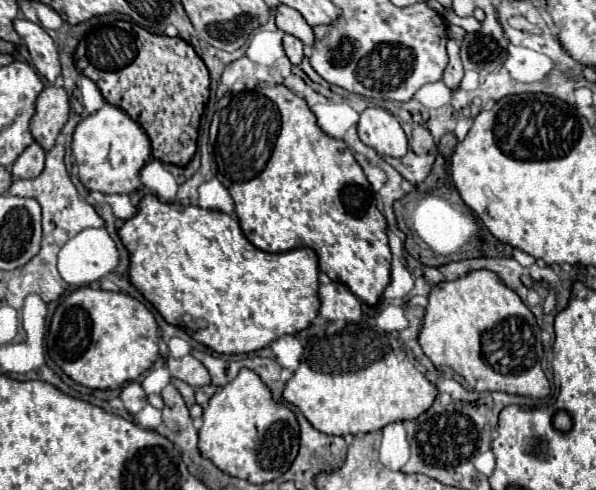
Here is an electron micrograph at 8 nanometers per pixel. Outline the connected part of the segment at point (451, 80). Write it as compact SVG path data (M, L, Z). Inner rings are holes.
M448 40L448 56L450 56L450 62L448 62L446 70L444 70L442 82L448 88L456 90L460 86L462 76L464 76L464 68L462 68L462 62L460 62L460 56L458 56L458 44L454 40Z

